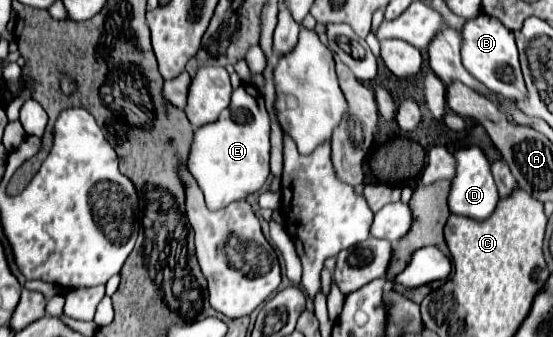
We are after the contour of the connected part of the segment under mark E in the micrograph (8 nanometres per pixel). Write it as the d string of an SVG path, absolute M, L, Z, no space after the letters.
M241 84L233 90L227 112L229 114L223 110L215 122L195 130L187 160L189 172L195 176L211 210L247 198L257 192L269 176L269 116L261 92L251 84Z

